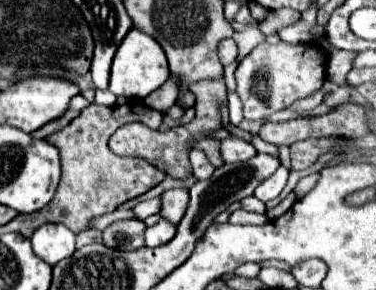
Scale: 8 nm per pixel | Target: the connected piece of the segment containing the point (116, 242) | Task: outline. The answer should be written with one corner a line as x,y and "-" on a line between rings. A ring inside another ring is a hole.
118,220
104,230
104,244
118,250
136,250
144,246
144,222
142,220

